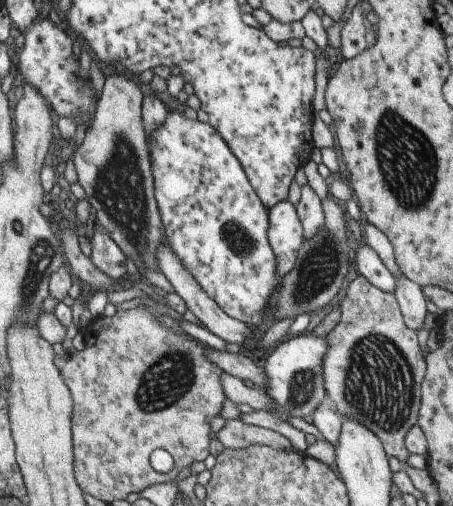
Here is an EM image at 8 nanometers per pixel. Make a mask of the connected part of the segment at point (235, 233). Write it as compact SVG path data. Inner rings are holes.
M184 112L168 113L166 121L158 125L147 143L165 243L224 313L246 325L260 326L269 299L277 289L278 269L274 249L268 241L269 210L250 185L242 163L214 127L189 119Z

